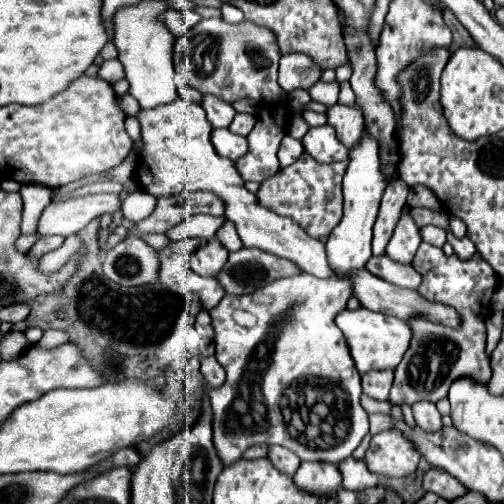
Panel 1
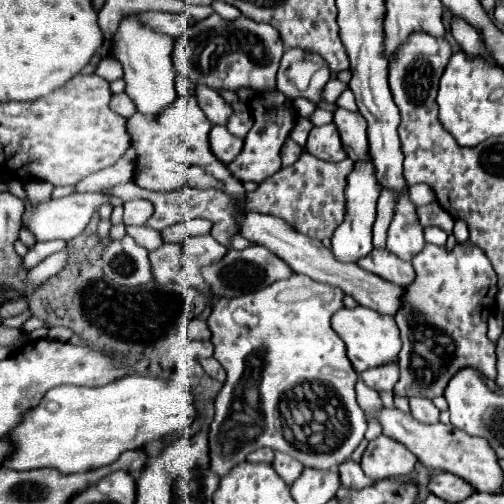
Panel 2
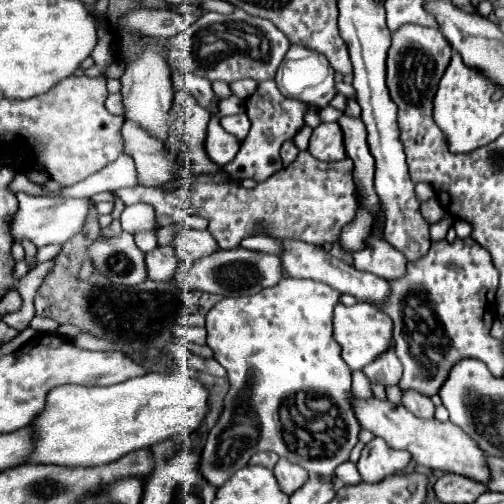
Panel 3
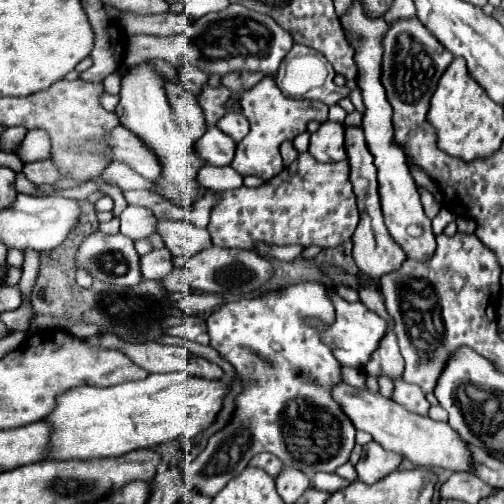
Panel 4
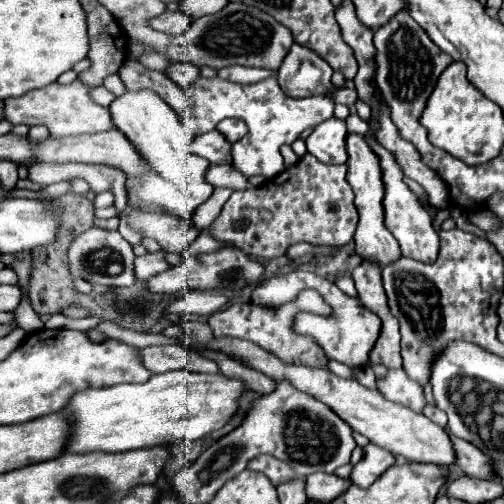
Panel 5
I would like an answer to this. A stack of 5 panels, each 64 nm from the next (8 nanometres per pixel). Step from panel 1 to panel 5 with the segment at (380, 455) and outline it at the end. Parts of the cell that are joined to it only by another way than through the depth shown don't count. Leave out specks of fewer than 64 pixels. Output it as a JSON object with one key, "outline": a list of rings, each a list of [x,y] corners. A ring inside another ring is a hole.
{"outline":[[[366,444],[364,446],[364,458],[352,468],[350,482],[356,484],[356,486],[360,486],[360,488],[362,486],[368,488],[392,464],[394,464],[394,456],[388,450],[376,446],[376,444]]]}

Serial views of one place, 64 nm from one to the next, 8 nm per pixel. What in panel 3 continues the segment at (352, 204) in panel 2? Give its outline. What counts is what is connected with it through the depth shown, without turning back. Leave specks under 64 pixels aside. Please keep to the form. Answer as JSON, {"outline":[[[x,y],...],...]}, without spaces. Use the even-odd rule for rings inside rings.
{"outline":[[[358,206],[354,222],[344,226],[344,232],[340,236],[340,244],[346,248],[346,252],[356,252],[364,248],[364,240],[370,234],[370,226],[372,226],[372,214],[368,214],[368,210],[364,210],[362,206]]]}

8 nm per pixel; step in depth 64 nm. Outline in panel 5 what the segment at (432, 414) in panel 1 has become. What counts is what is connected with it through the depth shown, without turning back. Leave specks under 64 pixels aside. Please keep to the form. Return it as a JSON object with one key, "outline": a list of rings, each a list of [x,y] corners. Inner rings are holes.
{"outline":[[[388,370],[384,378],[376,378],[376,388],[392,402],[398,402],[402,406],[408,406],[414,412],[422,412],[426,406],[426,398],[422,392],[422,386],[414,380],[408,380],[406,372],[400,370]]]}

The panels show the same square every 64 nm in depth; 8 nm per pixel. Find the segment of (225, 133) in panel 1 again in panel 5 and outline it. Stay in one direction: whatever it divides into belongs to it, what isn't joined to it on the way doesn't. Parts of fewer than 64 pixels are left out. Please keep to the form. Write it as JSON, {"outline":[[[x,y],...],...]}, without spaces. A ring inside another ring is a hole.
{"outline":[[[218,130],[196,136],[190,144],[190,152],[194,156],[210,160],[210,164],[230,164],[232,160],[232,146]]]}

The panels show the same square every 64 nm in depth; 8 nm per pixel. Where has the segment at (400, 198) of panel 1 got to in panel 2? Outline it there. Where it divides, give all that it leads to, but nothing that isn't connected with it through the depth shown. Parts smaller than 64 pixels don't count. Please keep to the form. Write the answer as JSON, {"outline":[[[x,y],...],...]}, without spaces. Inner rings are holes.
{"outline":[[[384,190],[378,198],[378,216],[374,222],[374,246],[386,244],[386,232],[388,232],[388,226],[392,222],[396,198],[398,198],[398,194],[392,190]]]}

